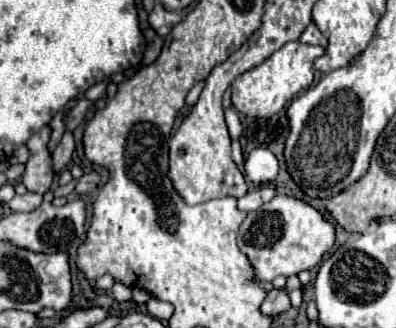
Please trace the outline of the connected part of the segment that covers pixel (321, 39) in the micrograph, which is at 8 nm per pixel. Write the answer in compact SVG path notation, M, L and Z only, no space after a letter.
M309 24L307 26L307 30L301 34L301 38L299 38L301 42L307 42L307 44L319 44L319 46L327 46L327 38L319 32L319 28L315 26L315 24Z

